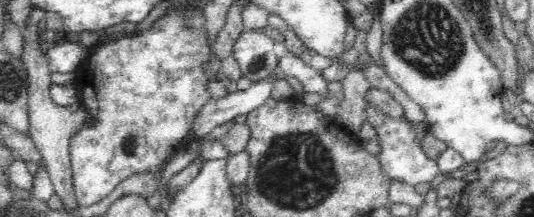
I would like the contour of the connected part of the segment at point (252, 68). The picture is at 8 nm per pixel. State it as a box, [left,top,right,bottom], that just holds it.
[232,30,279,82]

